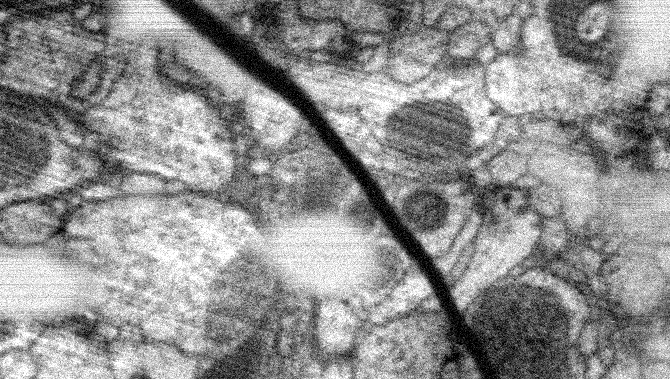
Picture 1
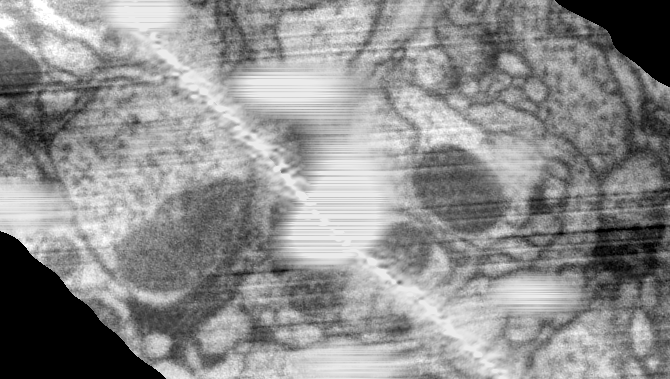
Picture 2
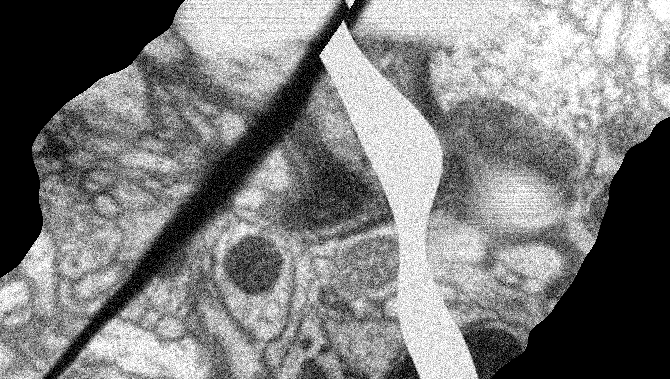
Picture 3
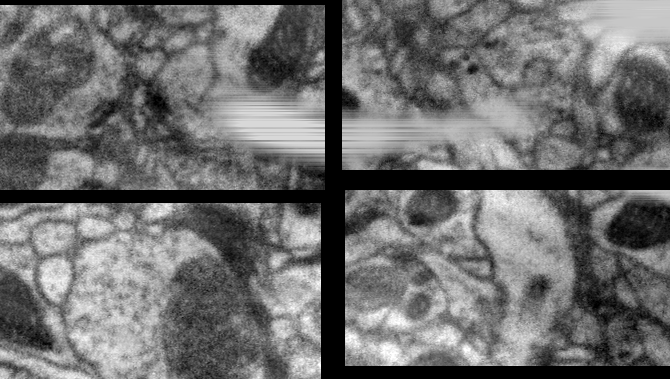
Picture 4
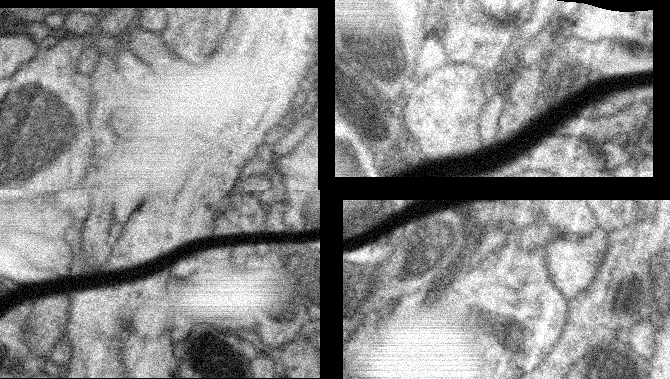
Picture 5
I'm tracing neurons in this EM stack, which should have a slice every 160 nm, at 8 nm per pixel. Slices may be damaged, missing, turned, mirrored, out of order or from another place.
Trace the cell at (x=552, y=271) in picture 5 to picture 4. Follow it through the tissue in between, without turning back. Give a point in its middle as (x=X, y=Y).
(x=55, y=275)

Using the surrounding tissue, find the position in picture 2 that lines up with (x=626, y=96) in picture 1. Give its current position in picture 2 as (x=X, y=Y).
(x=635, y=266)

